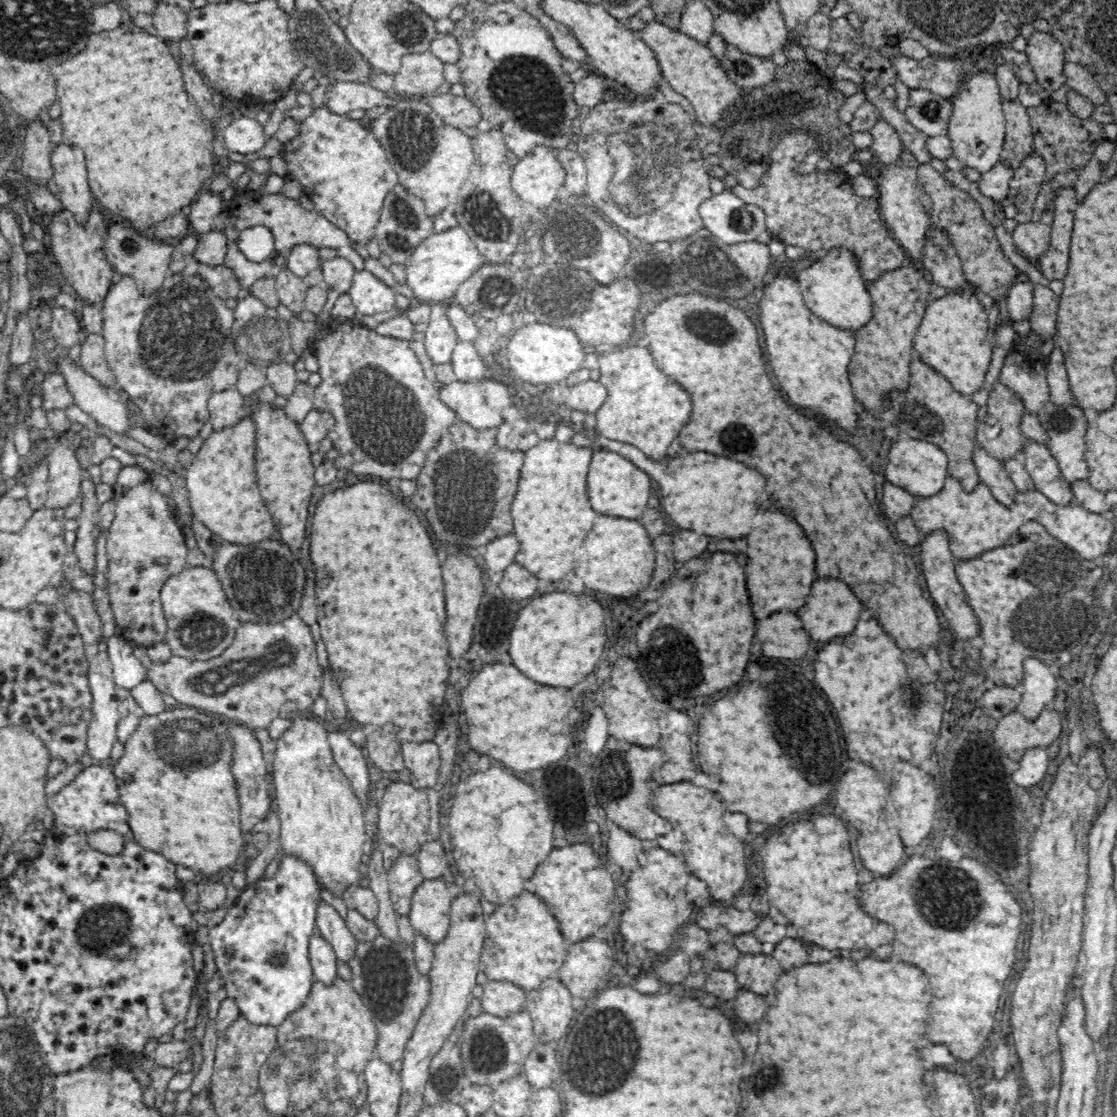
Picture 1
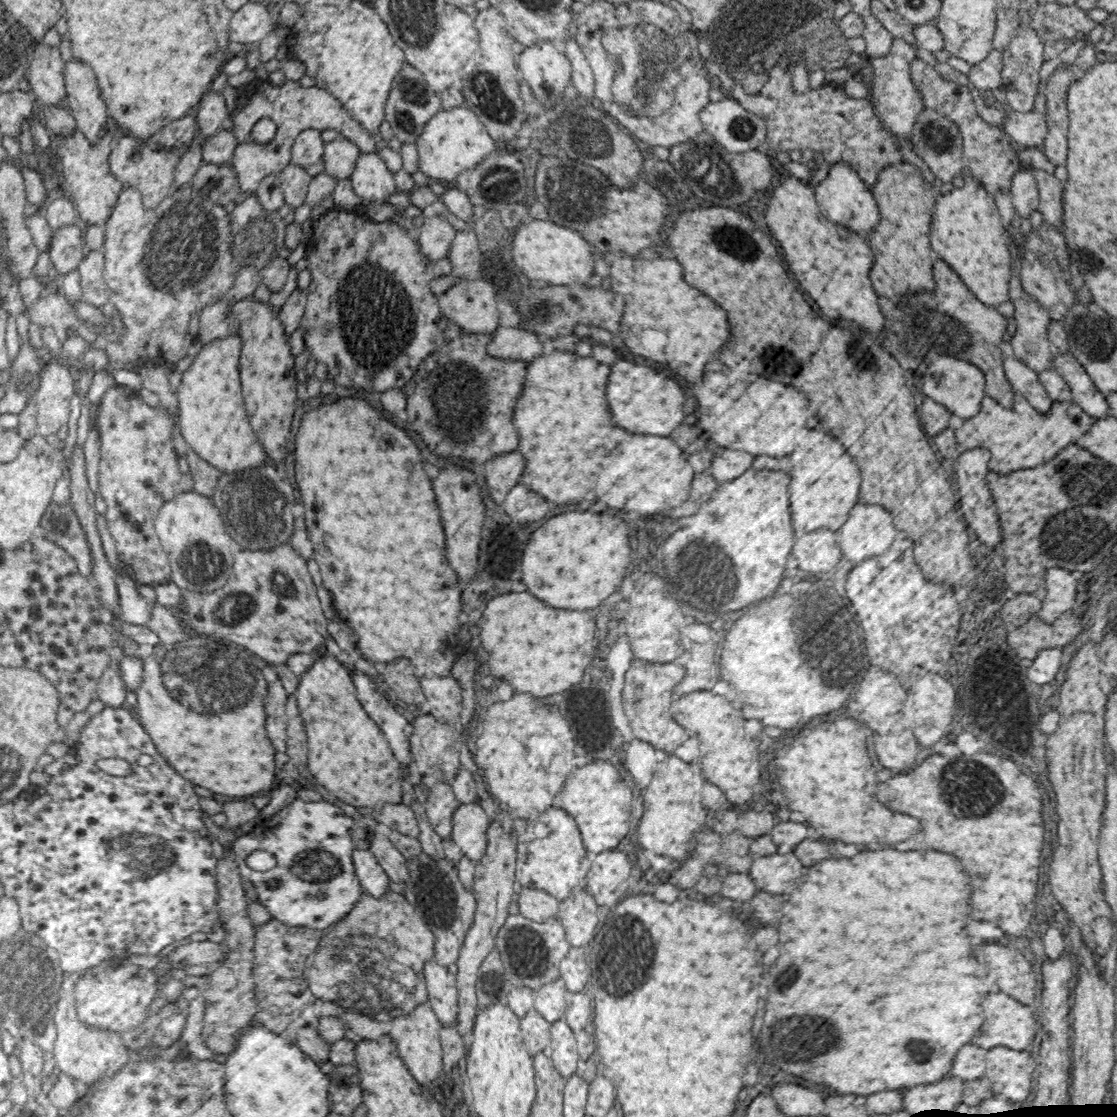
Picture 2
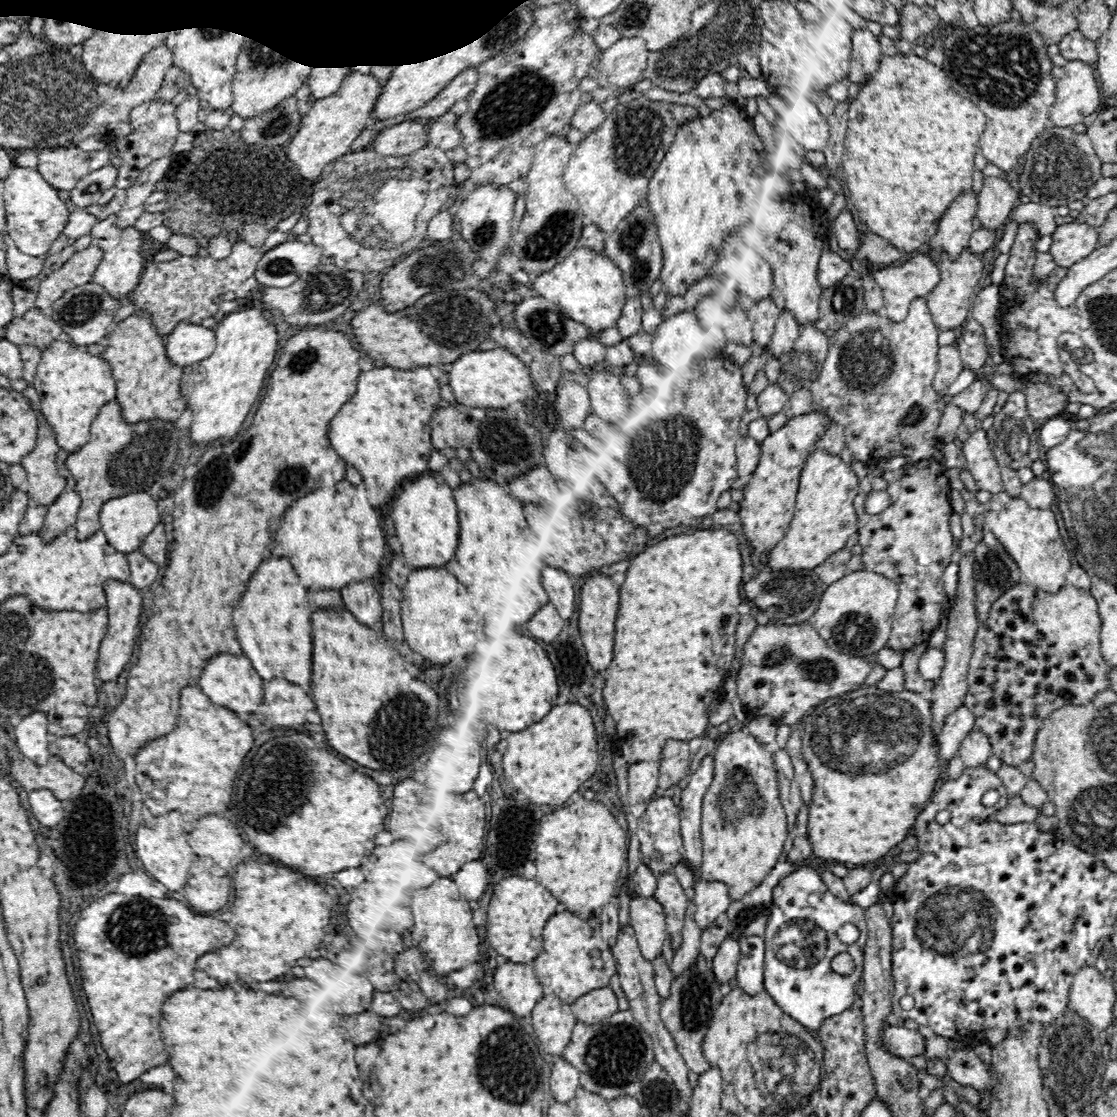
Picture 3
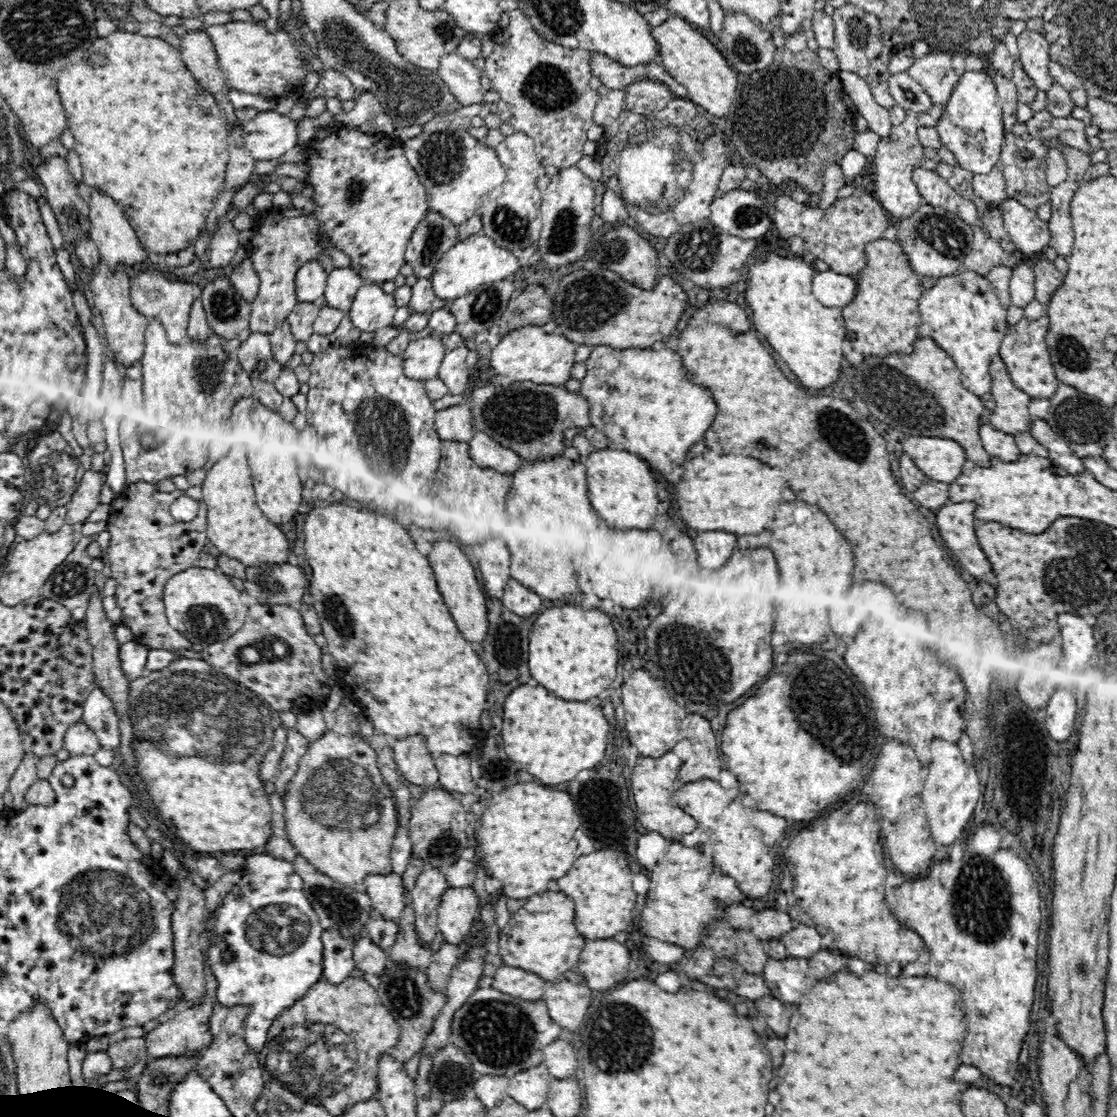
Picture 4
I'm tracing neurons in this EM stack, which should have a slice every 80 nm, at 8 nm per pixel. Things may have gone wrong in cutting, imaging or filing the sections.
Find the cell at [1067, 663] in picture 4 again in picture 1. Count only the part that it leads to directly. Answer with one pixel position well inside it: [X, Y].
[1039, 686]

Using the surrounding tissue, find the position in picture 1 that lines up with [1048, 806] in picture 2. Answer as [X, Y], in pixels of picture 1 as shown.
[1019, 921]

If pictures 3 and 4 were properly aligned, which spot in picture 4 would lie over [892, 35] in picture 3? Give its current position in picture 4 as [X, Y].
[161, 19]

